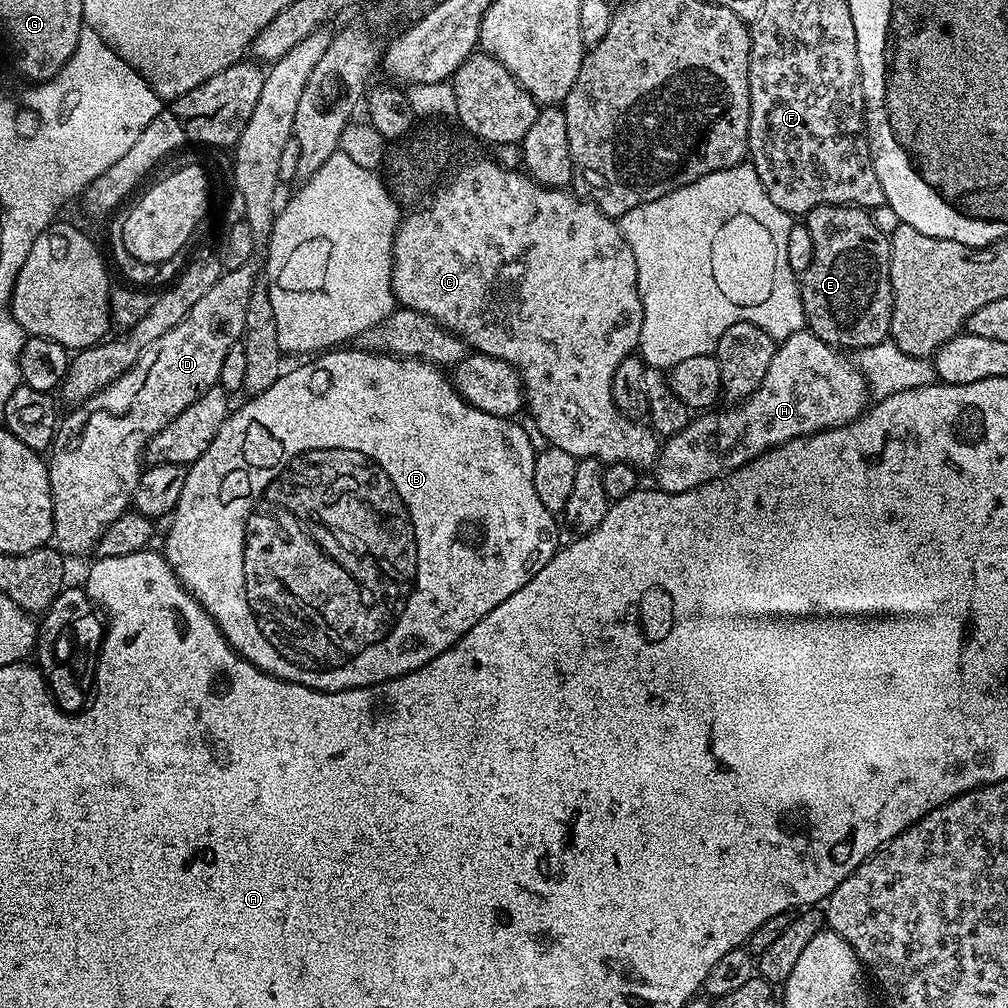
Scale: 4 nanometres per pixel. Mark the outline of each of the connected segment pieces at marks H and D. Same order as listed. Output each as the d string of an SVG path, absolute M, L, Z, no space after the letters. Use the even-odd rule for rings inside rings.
M807 330L795 332L790 338L779 341L770 362L770 370L766 370L766 378L762 378L762 386L758 386L755 394L747 400L739 401L735 406L728 406L732 408L725 412L708 410L697 415L700 416L697 420L696 417L689 419L683 430L663 441L654 469L655 487L662 492L694 490L706 482L728 476L771 448L782 446L794 438L849 424L863 416L870 404L868 383L864 381L864 373L851 359L843 360L840 356L843 355L837 349L831 348Z
M259 268L227 270L210 286L209 292L194 305L194 310L169 330L162 334L148 349L140 355L138 362L126 374L119 376L110 386L94 394L83 404L73 407L68 417L59 421L56 439L52 441L50 455L47 457L48 477L54 506L54 544L61 553L69 557L91 553L109 528L123 512L129 511L142 471L142 457L145 455L150 438L158 434L190 402L198 402L206 390L217 387L222 374L222 362L234 346L243 337L246 326L246 308L250 306L250 294L254 282L261 275Z

